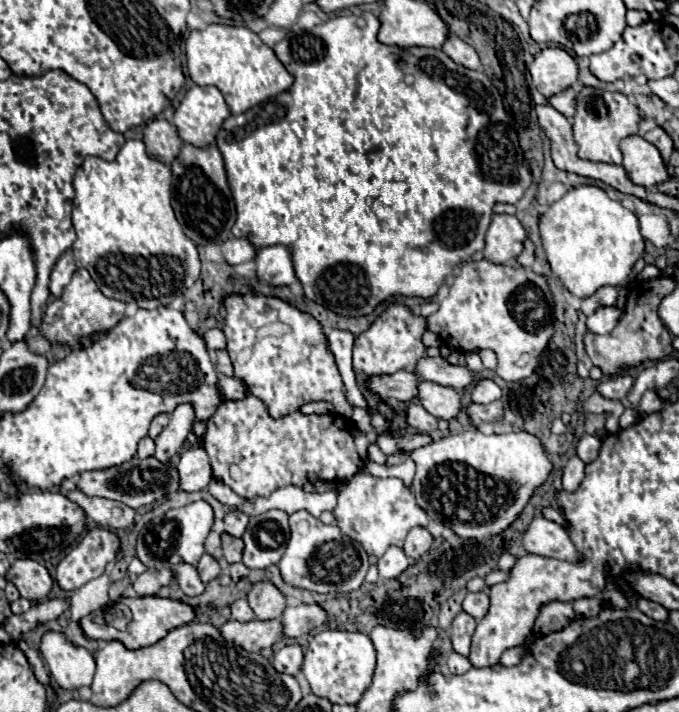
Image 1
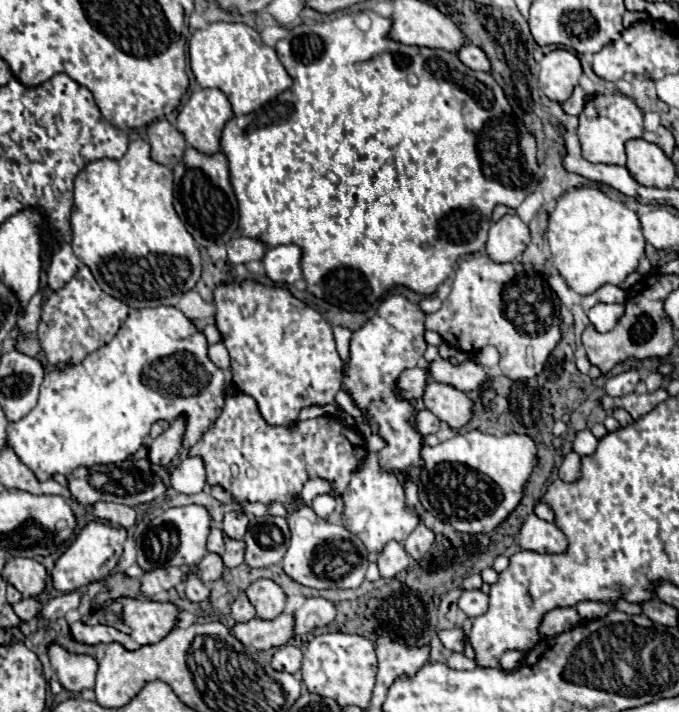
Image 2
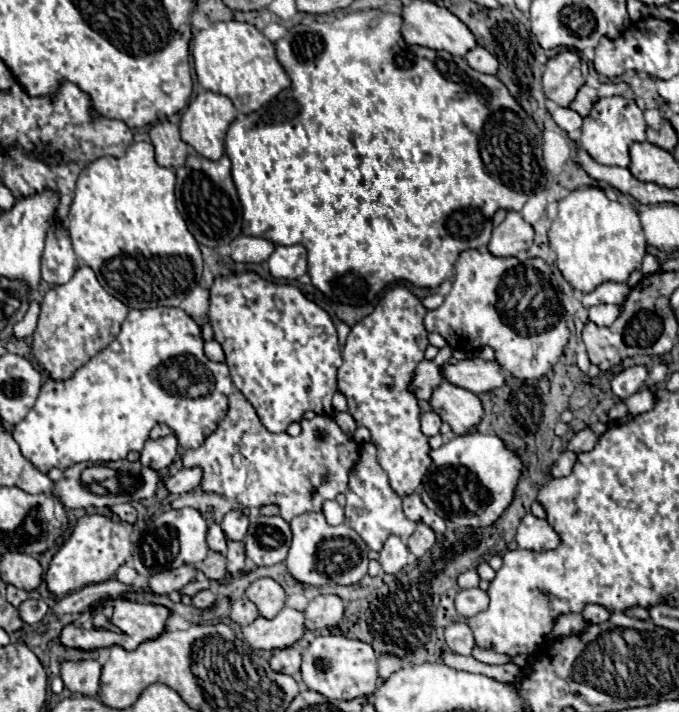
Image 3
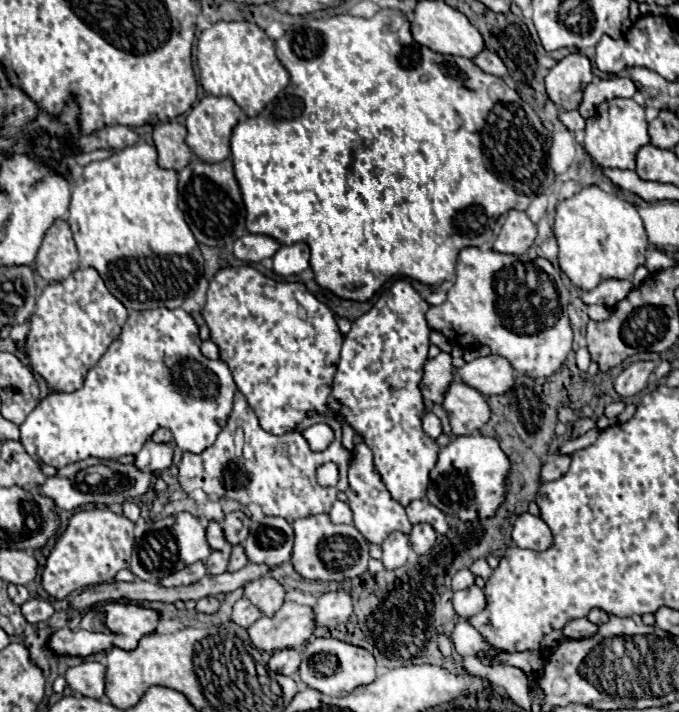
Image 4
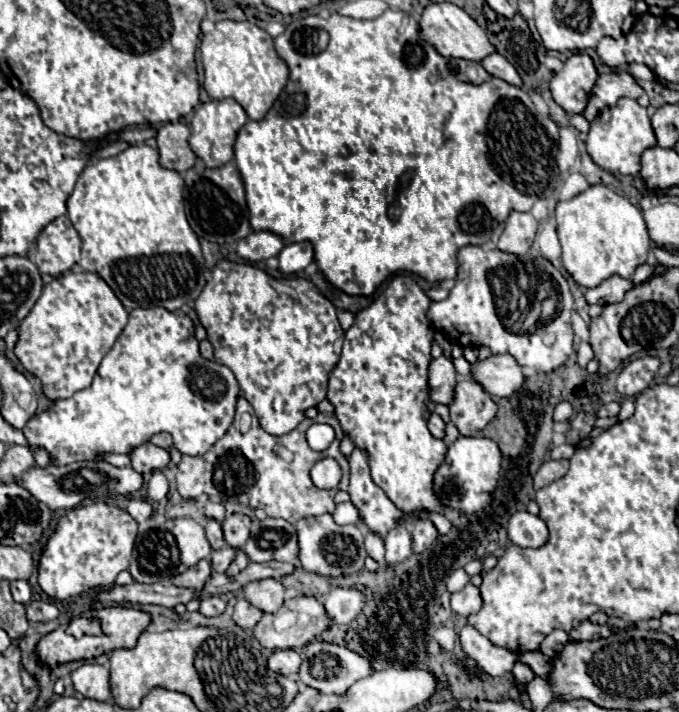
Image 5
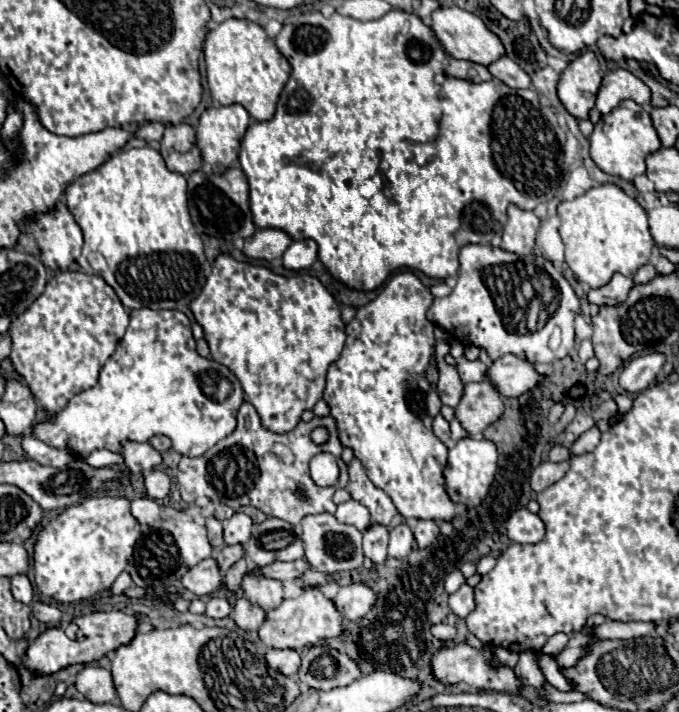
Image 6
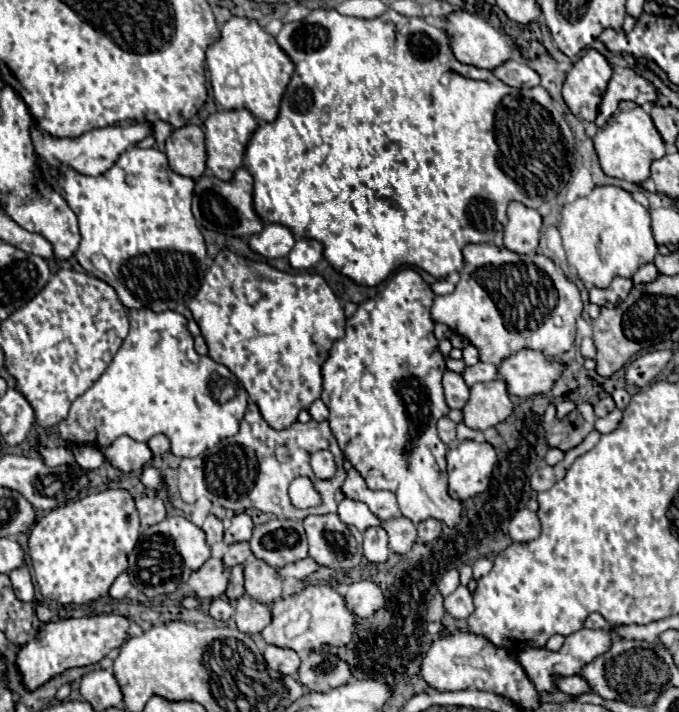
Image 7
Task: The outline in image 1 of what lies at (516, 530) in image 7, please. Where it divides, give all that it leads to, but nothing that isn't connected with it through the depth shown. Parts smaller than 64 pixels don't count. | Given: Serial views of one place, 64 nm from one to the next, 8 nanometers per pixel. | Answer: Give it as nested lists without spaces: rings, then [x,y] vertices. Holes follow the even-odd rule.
[[[536,516],[524,532],[522,546],[526,552],[558,560],[576,560],[576,548],[566,530],[542,516]]]

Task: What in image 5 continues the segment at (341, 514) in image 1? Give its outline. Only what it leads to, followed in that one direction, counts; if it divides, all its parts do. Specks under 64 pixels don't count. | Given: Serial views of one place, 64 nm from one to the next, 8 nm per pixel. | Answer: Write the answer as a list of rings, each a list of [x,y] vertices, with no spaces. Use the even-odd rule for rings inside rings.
[[[354,448],[348,462],[350,462],[348,494],[352,502],[360,510],[364,524],[372,532],[386,536],[396,526],[396,520],[402,516],[402,512],[390,502],[384,490],[372,482],[368,460],[362,450]]]

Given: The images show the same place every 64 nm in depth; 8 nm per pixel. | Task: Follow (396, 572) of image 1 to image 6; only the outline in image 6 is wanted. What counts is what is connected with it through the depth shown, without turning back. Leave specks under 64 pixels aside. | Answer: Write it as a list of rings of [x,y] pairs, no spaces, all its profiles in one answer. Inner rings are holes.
[[[398,524],[390,528],[390,544],[388,544],[388,556],[392,558],[404,558],[414,548],[414,534],[408,524]]]

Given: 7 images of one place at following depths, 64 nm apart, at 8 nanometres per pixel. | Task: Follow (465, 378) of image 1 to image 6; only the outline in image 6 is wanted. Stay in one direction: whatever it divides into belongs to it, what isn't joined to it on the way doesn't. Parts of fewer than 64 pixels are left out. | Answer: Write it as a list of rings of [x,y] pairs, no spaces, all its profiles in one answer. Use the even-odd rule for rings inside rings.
[[[508,354],[508,356],[502,356],[500,360],[492,362],[492,366],[488,370],[488,378],[500,390],[500,394],[522,396],[522,394],[534,390],[536,386],[540,386],[546,376],[540,374],[536,370],[536,366],[532,362],[528,362],[526,358]]]

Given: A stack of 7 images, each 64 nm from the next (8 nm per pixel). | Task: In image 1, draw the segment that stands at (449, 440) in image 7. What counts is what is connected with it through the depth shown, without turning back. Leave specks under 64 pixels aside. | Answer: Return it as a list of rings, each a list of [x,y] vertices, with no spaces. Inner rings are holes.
[[[412,404],[406,410],[406,420],[408,420],[408,426],[412,426],[416,432],[422,432],[422,434],[432,434],[438,430],[438,420],[420,404]]]

